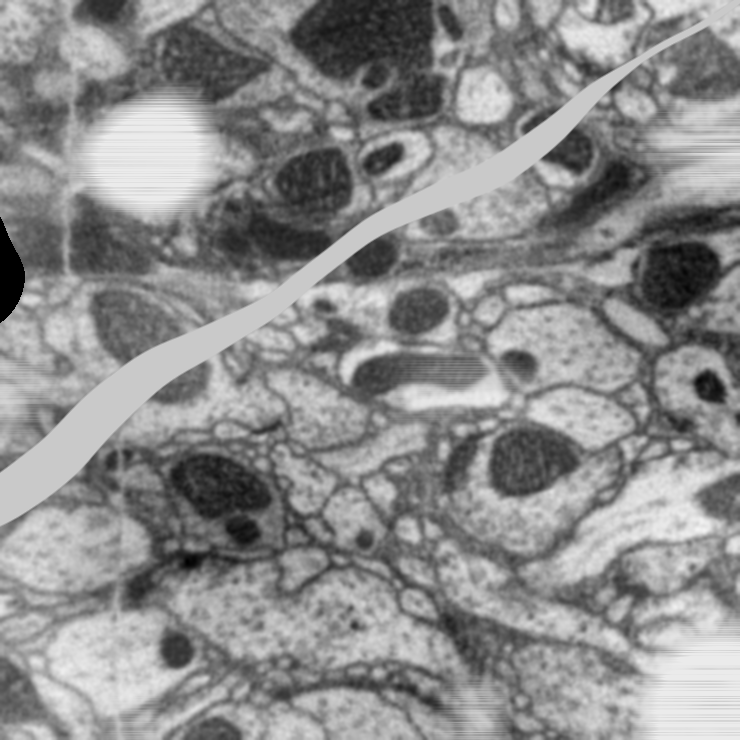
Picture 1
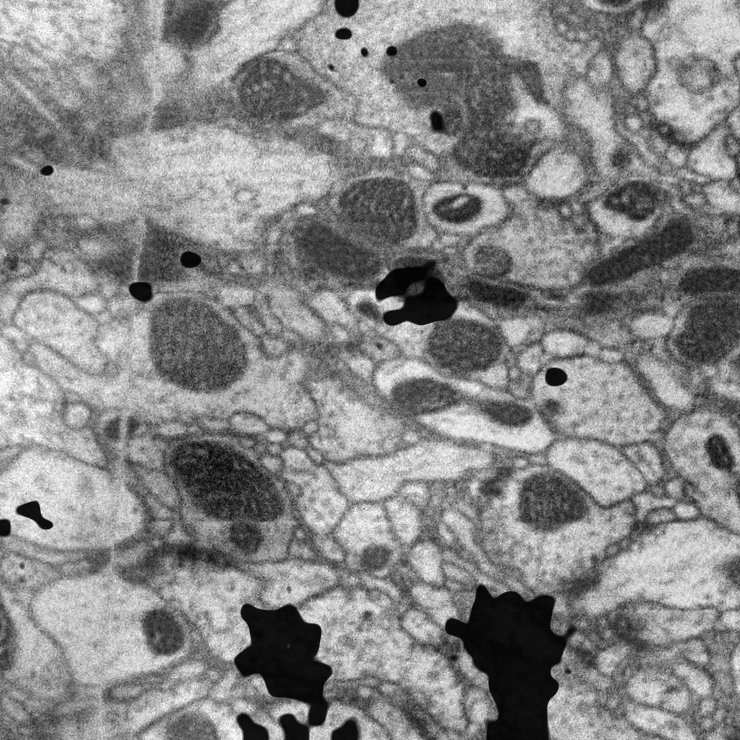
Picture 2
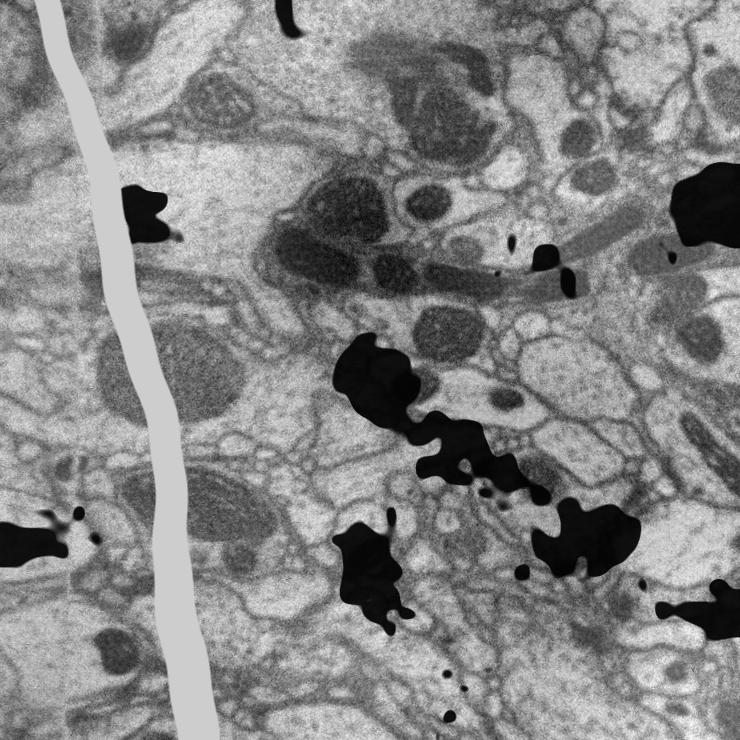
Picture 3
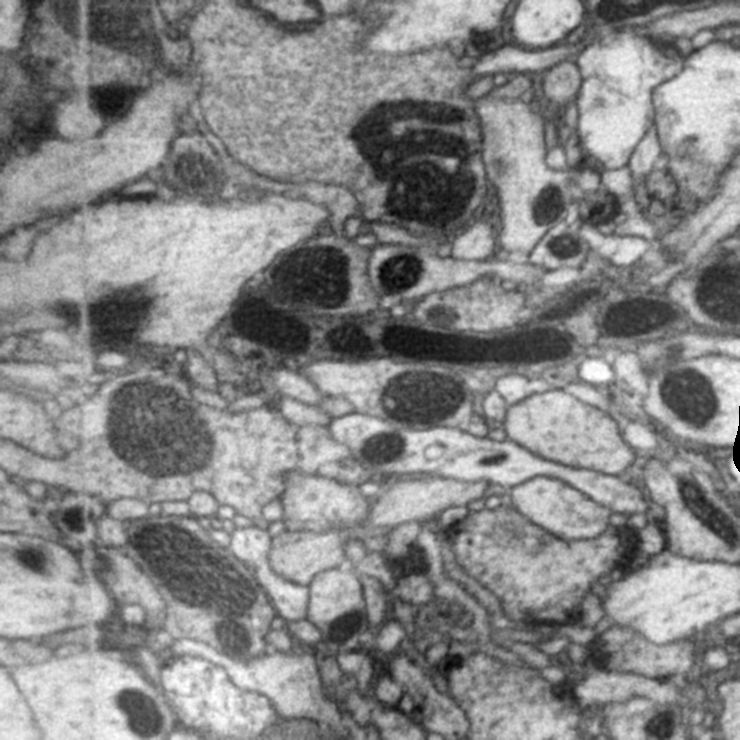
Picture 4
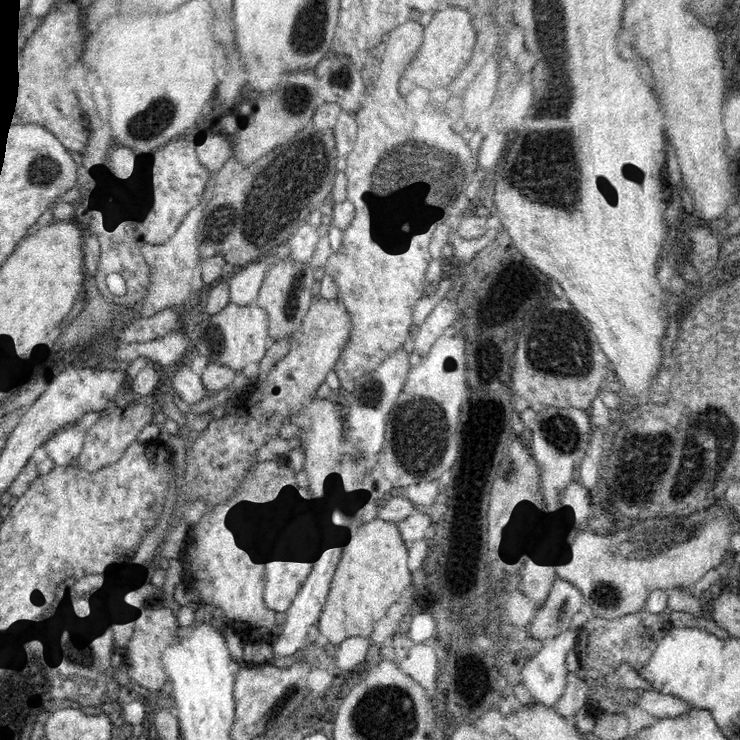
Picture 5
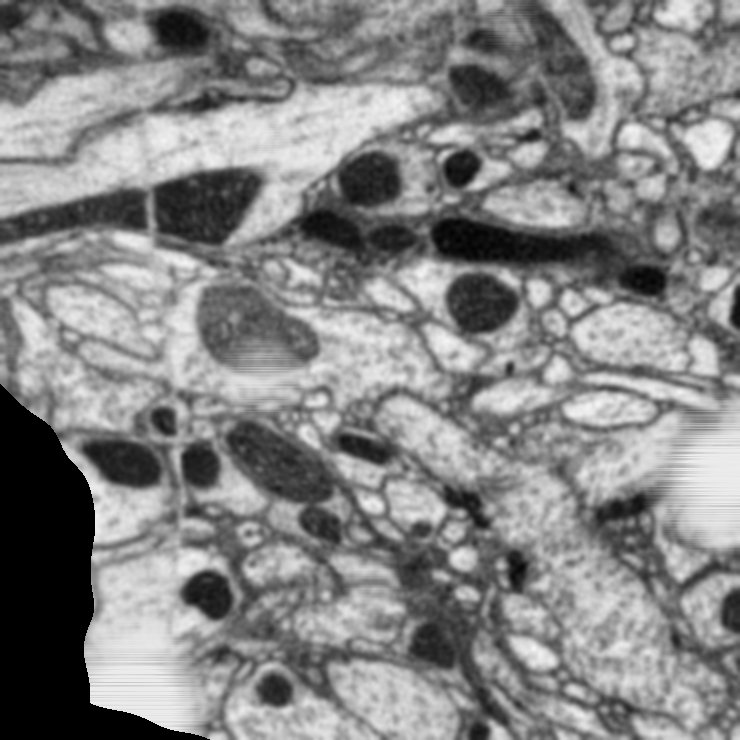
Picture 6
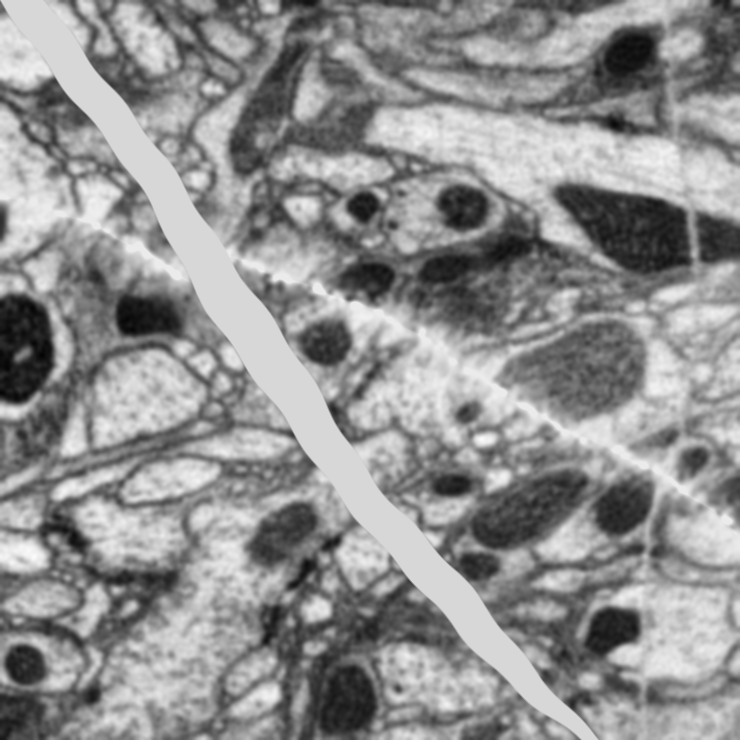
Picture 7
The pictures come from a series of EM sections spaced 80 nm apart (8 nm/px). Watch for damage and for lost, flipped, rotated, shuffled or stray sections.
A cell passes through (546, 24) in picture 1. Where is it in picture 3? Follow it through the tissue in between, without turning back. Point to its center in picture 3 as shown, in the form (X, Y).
(584, 32)

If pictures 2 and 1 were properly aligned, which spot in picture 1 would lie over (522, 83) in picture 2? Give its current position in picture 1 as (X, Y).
(434, 18)

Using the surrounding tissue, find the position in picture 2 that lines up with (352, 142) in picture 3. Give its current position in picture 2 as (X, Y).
(393, 144)

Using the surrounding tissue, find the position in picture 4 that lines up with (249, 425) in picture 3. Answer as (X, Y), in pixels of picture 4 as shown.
(212, 483)

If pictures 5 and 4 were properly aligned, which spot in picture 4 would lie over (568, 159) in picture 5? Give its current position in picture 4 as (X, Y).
(120, 292)

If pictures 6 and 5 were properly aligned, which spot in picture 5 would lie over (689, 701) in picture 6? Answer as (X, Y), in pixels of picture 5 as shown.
(5, 586)

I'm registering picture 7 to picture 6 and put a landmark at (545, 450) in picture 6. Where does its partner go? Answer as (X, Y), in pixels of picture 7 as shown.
(236, 505)

